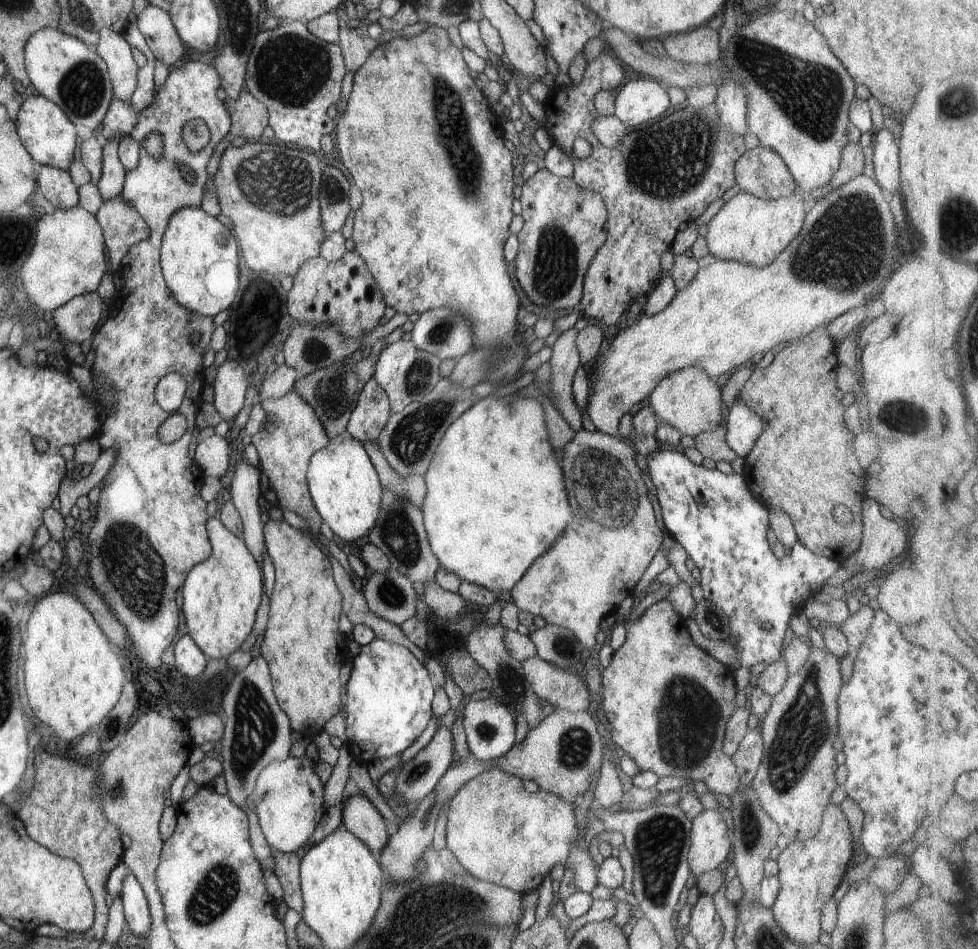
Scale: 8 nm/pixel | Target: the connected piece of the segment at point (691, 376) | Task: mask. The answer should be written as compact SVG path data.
M690 366L666 374L646 397L658 422L670 424L682 435L693 438L696 434L715 429L722 421L719 392L715 378L710 377L705 368Z

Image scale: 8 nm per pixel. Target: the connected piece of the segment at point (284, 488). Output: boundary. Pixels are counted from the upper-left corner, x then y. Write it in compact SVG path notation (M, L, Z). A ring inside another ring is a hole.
M293 389L278 399L260 402L265 411L263 431L250 436L257 449L259 492L271 506L292 510L307 523L311 534L318 538L322 518L308 493L306 470L311 455L328 443L328 438L315 411Z

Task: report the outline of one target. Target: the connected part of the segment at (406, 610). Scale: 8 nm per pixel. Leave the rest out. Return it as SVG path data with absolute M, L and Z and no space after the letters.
M395 569L371 572L361 591L368 609L380 619L399 626L415 615L417 594L413 591L413 583Z

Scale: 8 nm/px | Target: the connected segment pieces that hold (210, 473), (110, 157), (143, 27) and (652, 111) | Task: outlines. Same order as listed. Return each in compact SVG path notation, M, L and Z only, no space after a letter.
M219 435L201 439L193 452L194 463L200 468L203 477L219 479L229 466L229 445Z
M122 136L111 137L102 147L102 167L95 185L104 201L117 197L122 191L125 170L119 162L117 150Z
M147 4L138 14L136 24L156 60L168 68L179 64L185 48L168 12Z
M637 78L623 84L614 97L614 114L626 127L653 122L669 108L669 100L663 84Z

